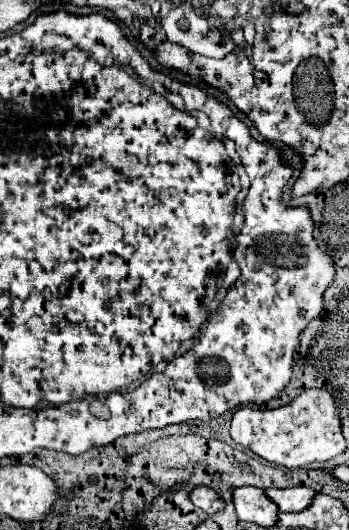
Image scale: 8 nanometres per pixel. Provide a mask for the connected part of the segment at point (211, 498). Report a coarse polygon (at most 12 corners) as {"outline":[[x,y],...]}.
{"outline":[[206,486],[190,492],[194,506],[210,512],[220,496]]}

